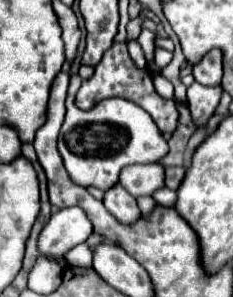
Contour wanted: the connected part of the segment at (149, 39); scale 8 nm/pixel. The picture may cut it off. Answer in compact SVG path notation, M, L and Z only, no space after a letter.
M142 29L137 41L144 51L147 62L152 62L154 58L155 34L148 29Z

